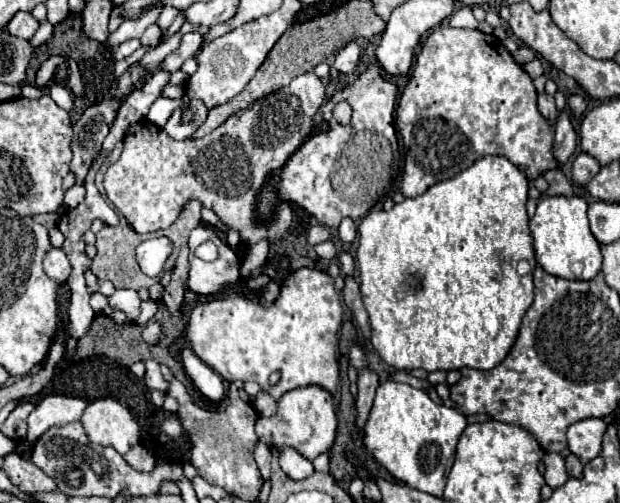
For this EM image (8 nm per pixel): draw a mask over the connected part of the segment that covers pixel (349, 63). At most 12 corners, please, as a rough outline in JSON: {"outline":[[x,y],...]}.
{"outline":[[357,42],[337,54],[333,66],[341,74],[355,72],[361,56]]}

